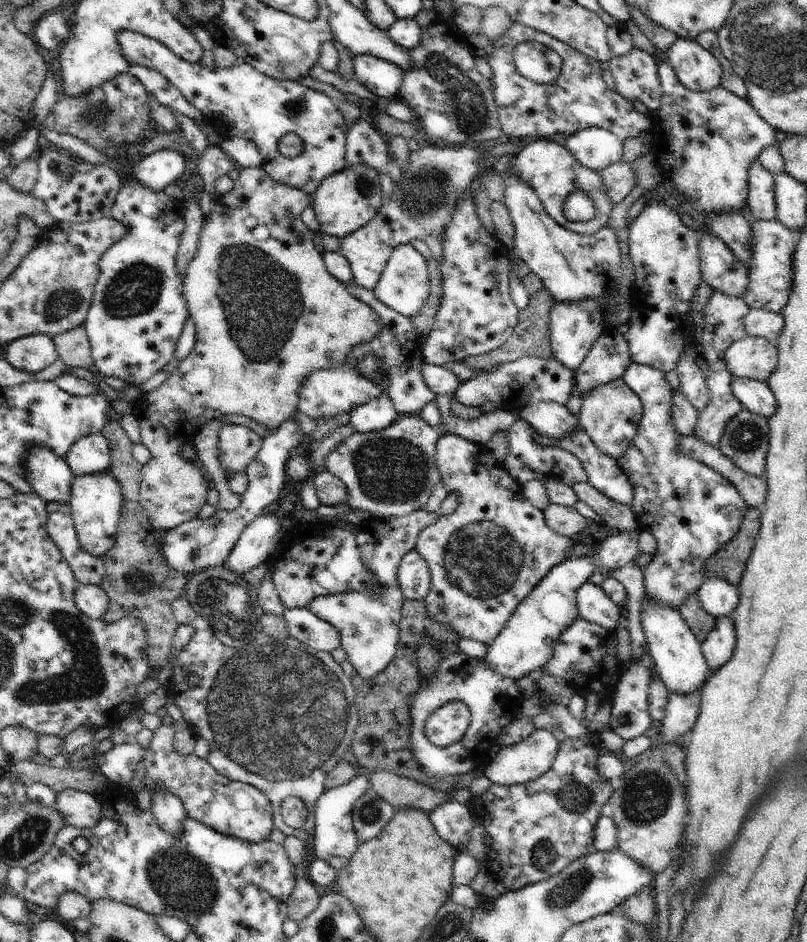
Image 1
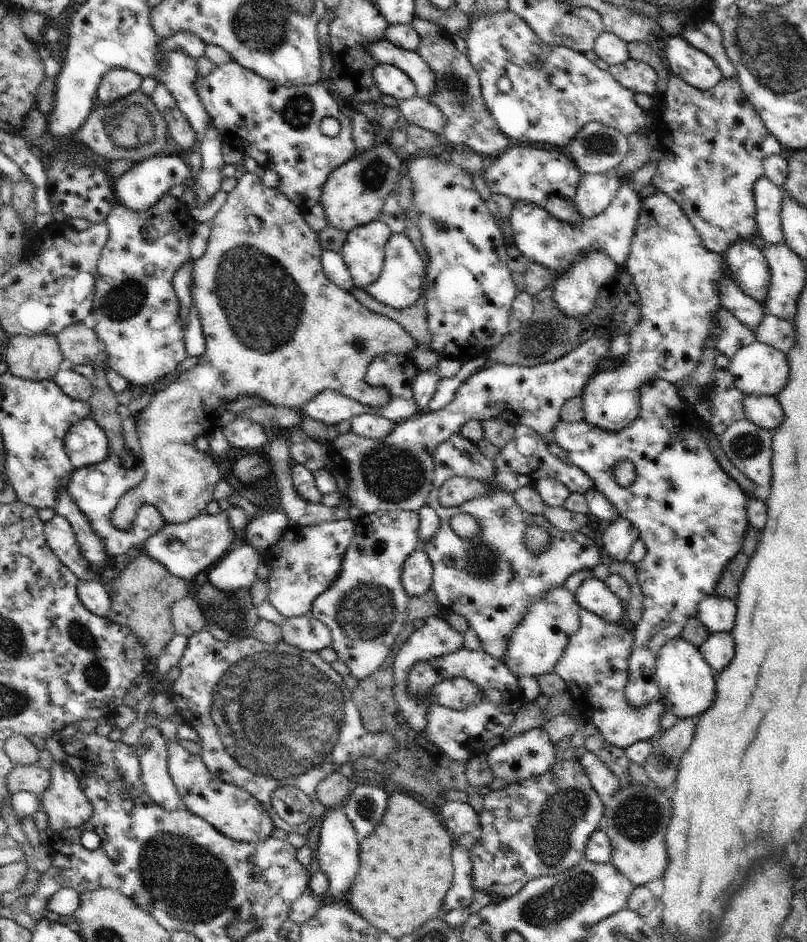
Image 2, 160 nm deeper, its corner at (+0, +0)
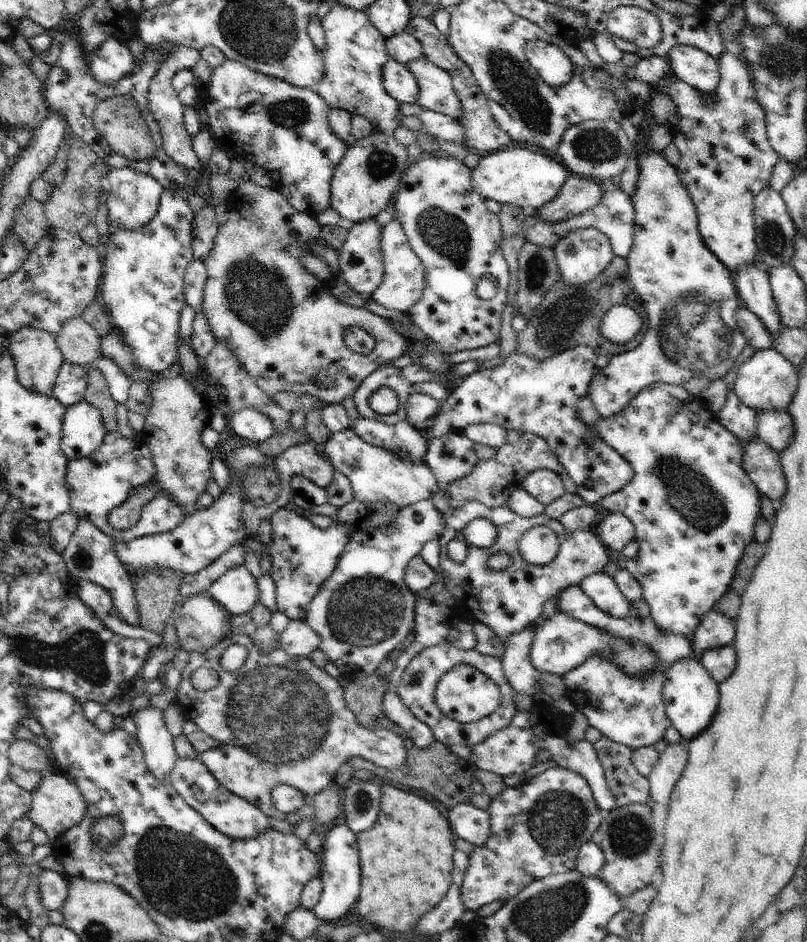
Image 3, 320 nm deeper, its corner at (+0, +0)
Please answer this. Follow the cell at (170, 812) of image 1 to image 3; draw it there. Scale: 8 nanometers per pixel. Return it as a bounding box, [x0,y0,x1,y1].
[131,706,178,783]

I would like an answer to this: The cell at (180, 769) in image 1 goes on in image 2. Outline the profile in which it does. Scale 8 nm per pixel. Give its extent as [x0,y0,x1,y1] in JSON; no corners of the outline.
[167,740,275,843]

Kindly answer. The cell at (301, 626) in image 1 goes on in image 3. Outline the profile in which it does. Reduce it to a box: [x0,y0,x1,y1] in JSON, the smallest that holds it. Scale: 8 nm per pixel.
[279,620,322,657]

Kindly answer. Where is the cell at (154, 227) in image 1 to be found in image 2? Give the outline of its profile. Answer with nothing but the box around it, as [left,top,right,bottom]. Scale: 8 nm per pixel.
[92,194,198,387]

